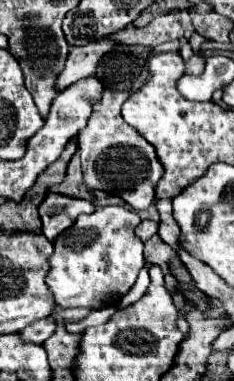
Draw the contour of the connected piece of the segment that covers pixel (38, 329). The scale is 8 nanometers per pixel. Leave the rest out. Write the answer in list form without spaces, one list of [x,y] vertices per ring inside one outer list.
[[[47,317],[43,321],[35,321],[35,323],[27,325],[27,329],[23,329],[19,335],[29,343],[43,343],[55,333],[55,327],[57,327],[55,319]]]

